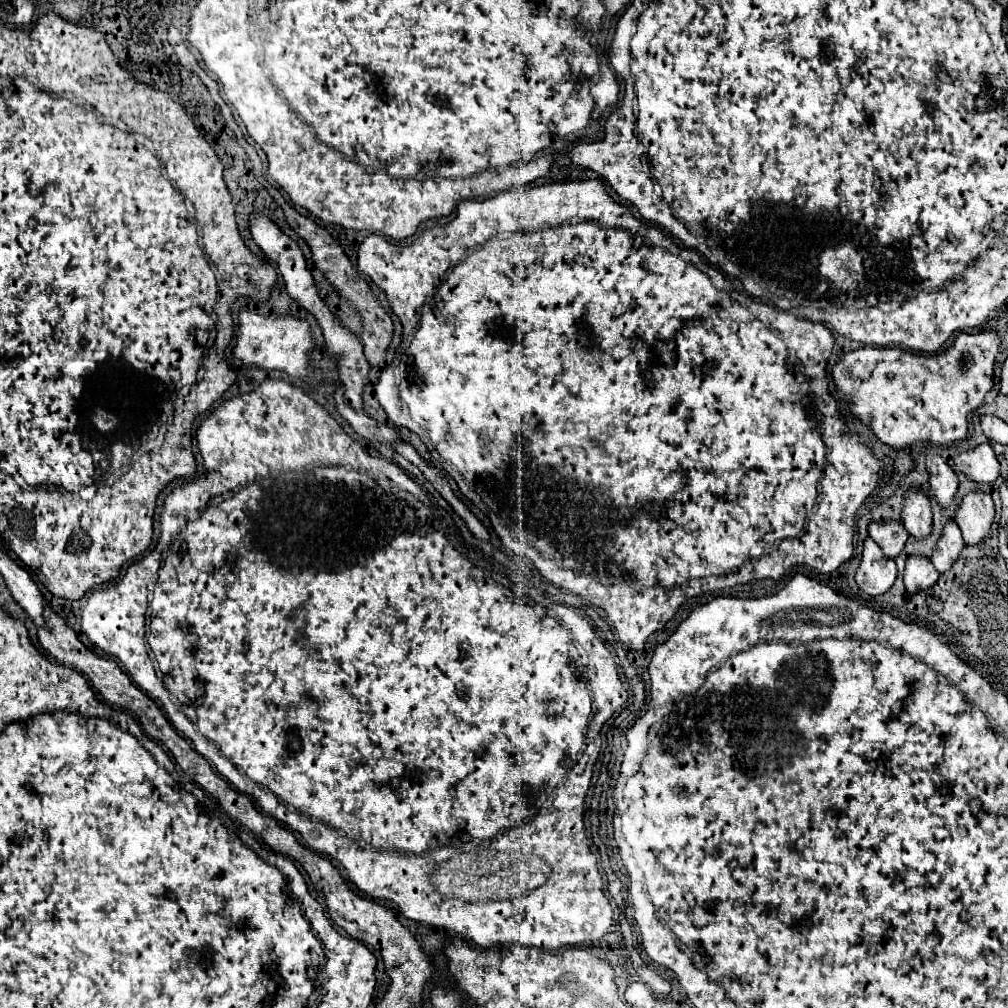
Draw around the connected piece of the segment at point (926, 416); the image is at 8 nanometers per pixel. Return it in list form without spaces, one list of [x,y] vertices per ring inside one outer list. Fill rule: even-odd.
[[[995,331],[989,333],[961,333],[957,345],[939,355],[919,355],[905,351],[901,347],[861,347],[847,353],[831,371],[837,391],[843,399],[843,405],[853,403],[853,415],[867,423],[871,431],[879,437],[881,443],[901,449],[915,443],[933,443],[933,445],[953,445],[967,435],[967,415],[983,405],[983,397],[991,391],[993,383],[993,365],[999,351],[1001,339]]]

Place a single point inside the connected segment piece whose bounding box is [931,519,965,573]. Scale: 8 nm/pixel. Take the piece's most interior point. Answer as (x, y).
(950, 543)

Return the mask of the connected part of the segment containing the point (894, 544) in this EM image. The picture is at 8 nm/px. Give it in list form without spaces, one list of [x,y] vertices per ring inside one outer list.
[[[895,519],[871,521],[869,523],[869,535],[883,549],[883,553],[889,555],[891,559],[895,559],[901,553],[903,545],[905,545],[905,541],[909,537],[909,533],[905,531],[903,523],[895,521]]]

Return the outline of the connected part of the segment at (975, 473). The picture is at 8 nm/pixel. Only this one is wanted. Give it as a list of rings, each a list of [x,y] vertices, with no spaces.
[[[981,443],[975,449],[961,451],[953,457],[955,471],[965,473],[979,483],[991,483],[999,477],[999,461],[989,443]]]

